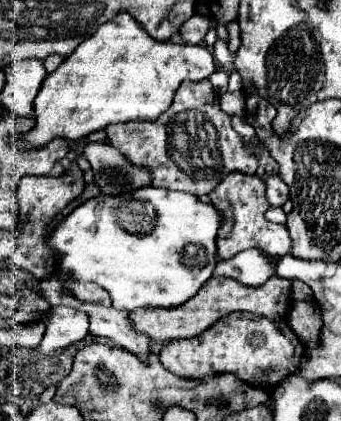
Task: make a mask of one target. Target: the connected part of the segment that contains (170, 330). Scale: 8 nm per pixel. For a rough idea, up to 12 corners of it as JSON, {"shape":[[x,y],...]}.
{"shape":[[211,277],[175,309],[135,309],[137,333],[167,343],[233,311],[281,321],[291,281],[245,287]]}

